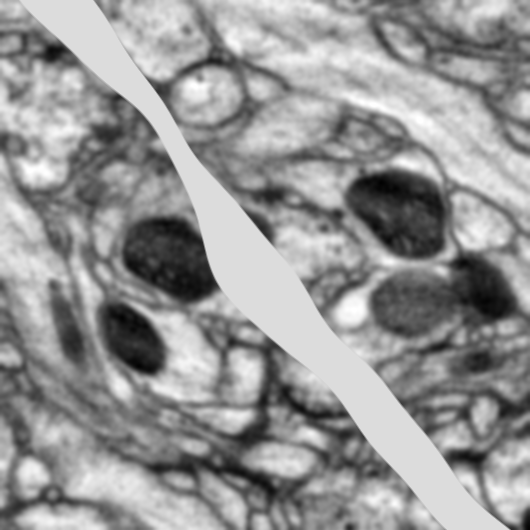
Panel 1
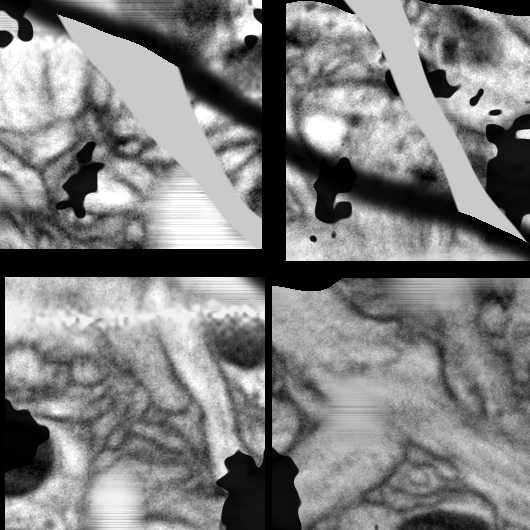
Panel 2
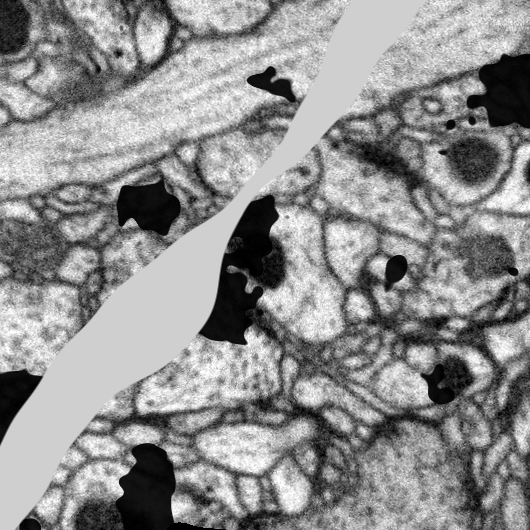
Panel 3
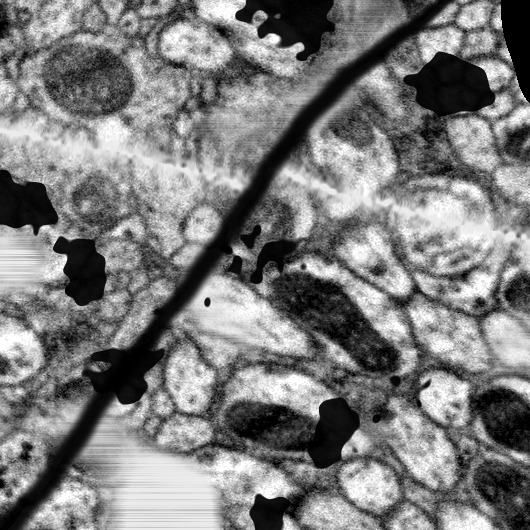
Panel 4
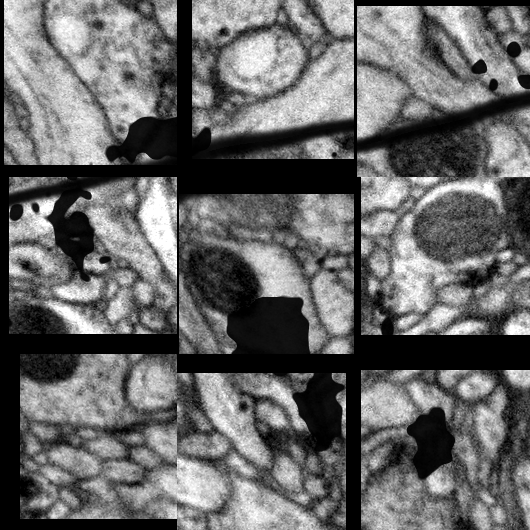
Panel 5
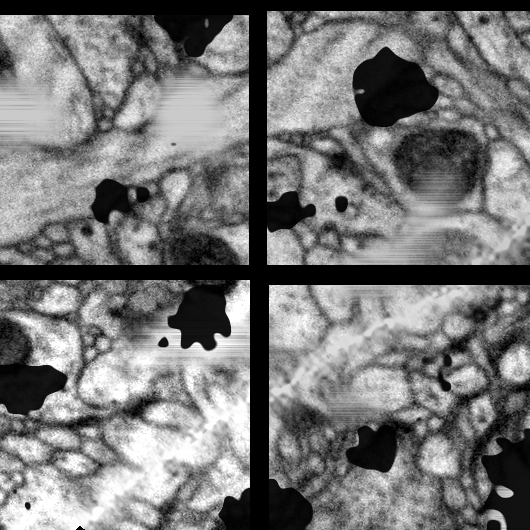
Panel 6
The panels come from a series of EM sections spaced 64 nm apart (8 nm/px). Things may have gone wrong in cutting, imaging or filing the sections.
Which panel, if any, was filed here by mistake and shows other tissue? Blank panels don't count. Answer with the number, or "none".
4

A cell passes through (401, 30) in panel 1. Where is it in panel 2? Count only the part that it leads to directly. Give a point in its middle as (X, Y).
(460, 387)

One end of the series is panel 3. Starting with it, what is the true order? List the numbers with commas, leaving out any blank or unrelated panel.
3, 6, 5, 2, 1

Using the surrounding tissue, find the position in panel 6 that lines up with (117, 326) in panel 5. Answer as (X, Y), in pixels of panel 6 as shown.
(82, 337)

